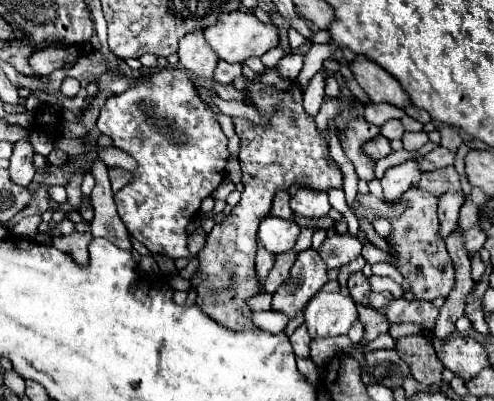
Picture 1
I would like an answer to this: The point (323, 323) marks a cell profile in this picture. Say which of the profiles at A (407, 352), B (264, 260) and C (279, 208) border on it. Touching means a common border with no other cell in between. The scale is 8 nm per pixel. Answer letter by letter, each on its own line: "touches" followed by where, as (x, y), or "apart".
A: apart
B: apart
C: apart

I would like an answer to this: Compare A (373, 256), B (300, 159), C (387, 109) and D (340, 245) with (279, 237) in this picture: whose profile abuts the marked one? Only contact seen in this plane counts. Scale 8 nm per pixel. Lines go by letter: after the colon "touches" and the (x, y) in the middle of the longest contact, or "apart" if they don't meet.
A: apart
B: touches (259, 226)
C: apart
D: apart

